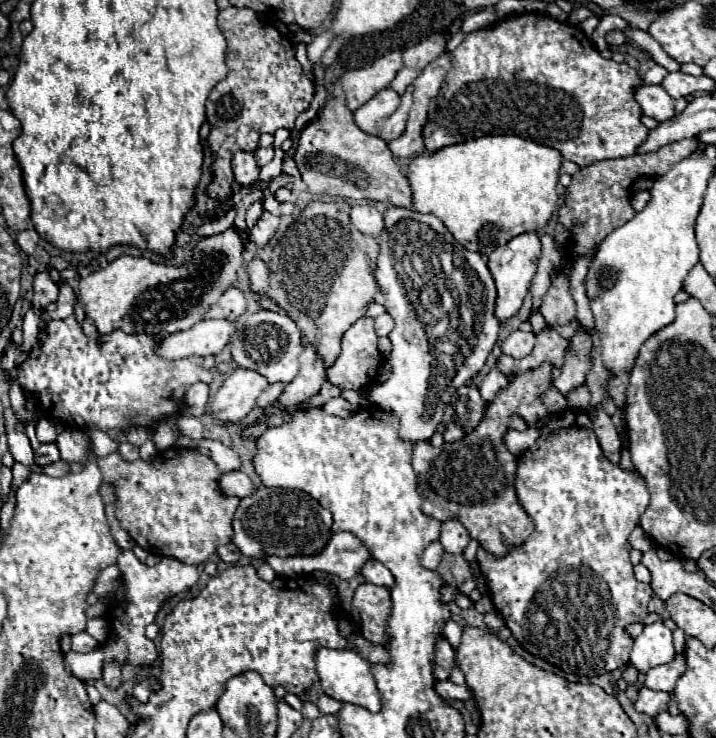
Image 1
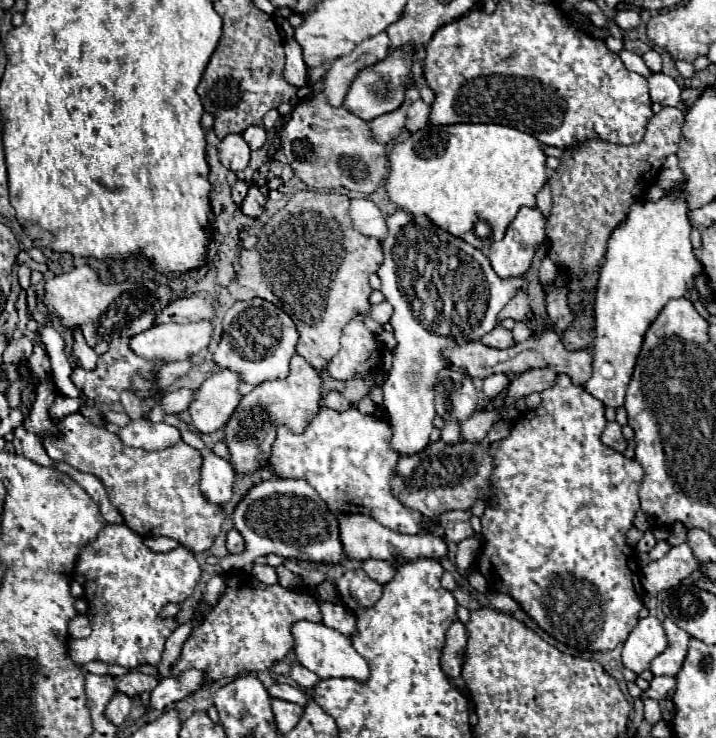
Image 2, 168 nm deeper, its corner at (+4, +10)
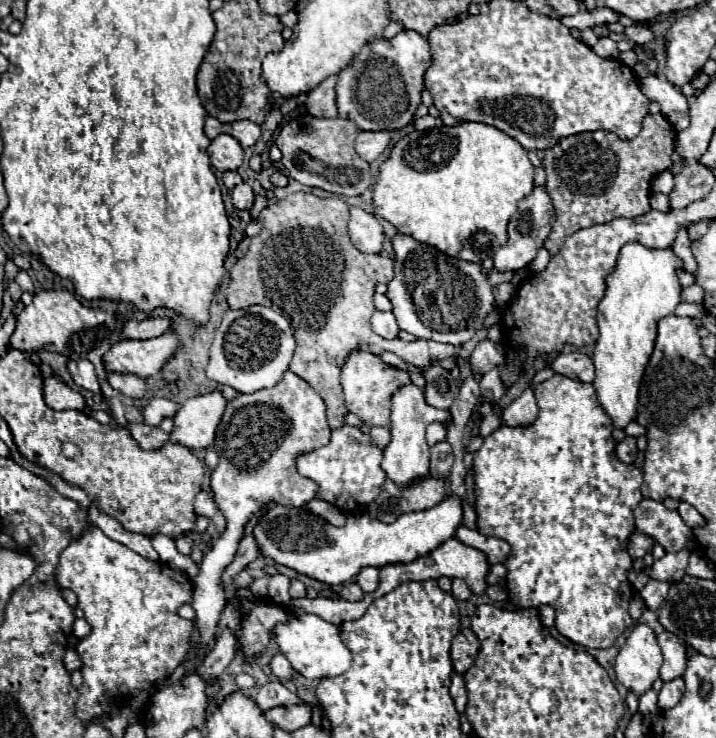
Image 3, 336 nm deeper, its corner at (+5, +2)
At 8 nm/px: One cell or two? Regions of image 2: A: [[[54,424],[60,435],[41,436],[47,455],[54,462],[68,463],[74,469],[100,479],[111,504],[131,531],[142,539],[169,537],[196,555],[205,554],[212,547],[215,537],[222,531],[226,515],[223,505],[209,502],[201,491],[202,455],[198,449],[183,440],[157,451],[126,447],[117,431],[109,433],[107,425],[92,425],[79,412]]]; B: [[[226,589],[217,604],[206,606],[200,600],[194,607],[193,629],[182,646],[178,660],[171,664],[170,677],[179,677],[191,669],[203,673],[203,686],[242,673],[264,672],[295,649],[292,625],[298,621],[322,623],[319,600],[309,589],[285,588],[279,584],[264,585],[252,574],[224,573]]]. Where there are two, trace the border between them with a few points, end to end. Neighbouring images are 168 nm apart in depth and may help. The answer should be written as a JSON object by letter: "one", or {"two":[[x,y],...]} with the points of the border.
{"A":"one","B":"one"}

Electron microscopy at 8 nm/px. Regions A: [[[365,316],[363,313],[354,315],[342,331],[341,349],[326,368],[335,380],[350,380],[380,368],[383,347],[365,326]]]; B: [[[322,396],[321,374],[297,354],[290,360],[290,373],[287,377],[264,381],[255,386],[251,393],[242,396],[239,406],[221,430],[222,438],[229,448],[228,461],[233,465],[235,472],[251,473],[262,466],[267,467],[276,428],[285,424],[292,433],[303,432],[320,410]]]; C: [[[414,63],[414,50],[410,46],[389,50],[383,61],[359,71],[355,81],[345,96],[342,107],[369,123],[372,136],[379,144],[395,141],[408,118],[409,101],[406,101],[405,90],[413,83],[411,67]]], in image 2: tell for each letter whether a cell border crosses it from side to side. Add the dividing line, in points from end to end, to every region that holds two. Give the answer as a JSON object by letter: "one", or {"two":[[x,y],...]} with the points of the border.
{"A":"one","B":"one","C":{"two":[[405,101],[393,110],[367,121]]}}

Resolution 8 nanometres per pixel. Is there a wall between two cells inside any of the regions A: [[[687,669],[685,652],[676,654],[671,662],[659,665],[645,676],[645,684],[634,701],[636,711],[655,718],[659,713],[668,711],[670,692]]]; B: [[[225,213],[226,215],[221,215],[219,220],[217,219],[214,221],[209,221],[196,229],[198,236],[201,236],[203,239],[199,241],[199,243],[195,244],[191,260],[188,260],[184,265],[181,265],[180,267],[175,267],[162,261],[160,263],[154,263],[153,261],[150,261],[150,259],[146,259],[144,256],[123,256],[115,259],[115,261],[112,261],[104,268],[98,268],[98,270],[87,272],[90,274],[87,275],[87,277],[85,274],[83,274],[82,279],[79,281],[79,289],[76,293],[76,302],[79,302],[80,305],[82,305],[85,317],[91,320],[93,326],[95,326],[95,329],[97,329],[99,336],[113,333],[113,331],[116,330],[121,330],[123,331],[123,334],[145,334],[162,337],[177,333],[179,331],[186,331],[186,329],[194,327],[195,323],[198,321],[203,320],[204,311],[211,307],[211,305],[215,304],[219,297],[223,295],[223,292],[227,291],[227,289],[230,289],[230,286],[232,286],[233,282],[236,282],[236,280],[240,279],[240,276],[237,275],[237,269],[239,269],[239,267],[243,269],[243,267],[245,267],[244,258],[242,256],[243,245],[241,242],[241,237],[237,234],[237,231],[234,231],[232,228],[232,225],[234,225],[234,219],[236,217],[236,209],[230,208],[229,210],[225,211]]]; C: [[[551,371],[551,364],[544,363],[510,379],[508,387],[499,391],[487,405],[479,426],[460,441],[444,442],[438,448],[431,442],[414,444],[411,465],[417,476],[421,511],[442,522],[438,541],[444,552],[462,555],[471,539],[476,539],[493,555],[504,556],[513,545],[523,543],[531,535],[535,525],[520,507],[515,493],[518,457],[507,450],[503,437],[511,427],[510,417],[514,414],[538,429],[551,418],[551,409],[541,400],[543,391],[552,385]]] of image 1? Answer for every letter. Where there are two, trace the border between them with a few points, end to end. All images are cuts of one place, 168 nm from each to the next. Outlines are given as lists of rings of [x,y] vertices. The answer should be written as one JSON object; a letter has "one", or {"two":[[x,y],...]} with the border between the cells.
{"A":{"two":[[644,686],[657,689],[669,692]]},"B":{"two":[[231,228],[229,227],[203,238]]},"C":{"two":[[442,522],[449,518],[456,518],[466,528],[472,538]]}}

